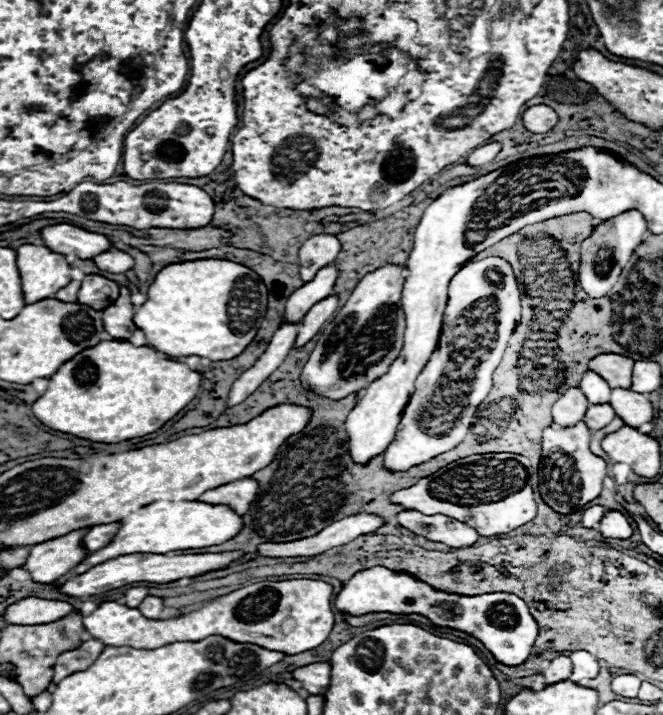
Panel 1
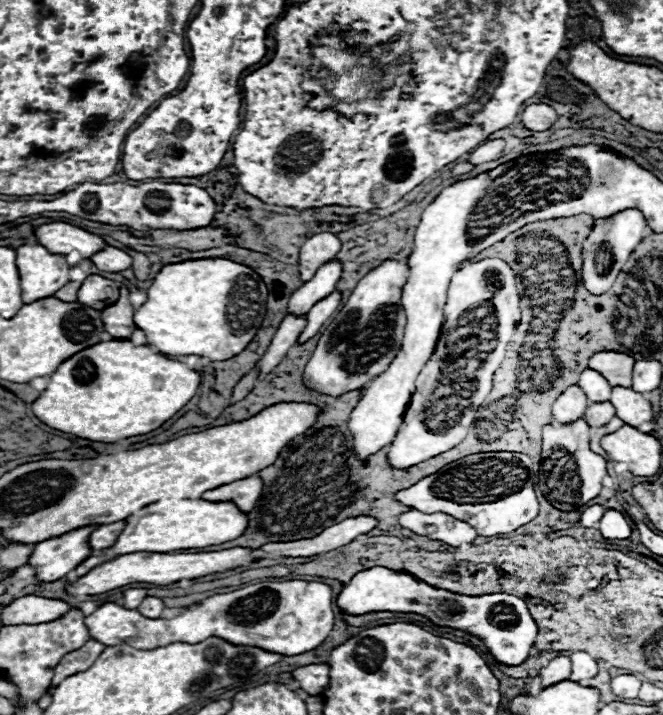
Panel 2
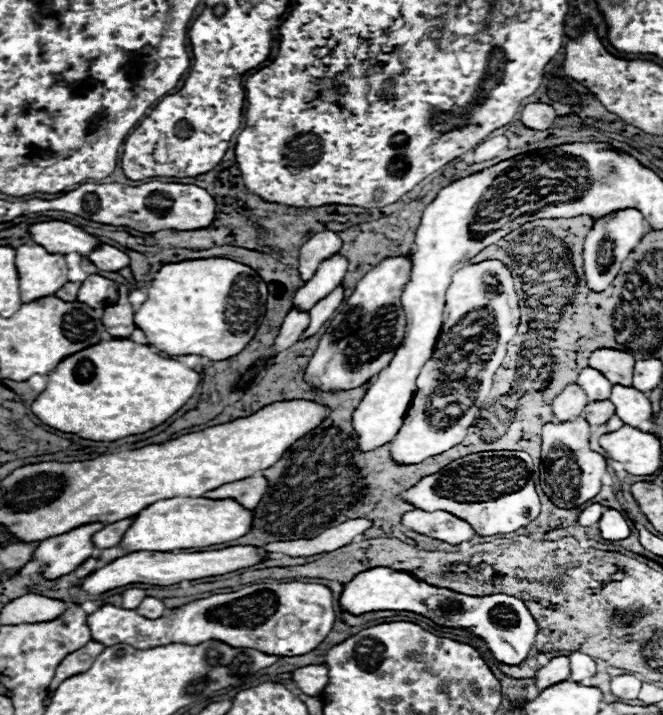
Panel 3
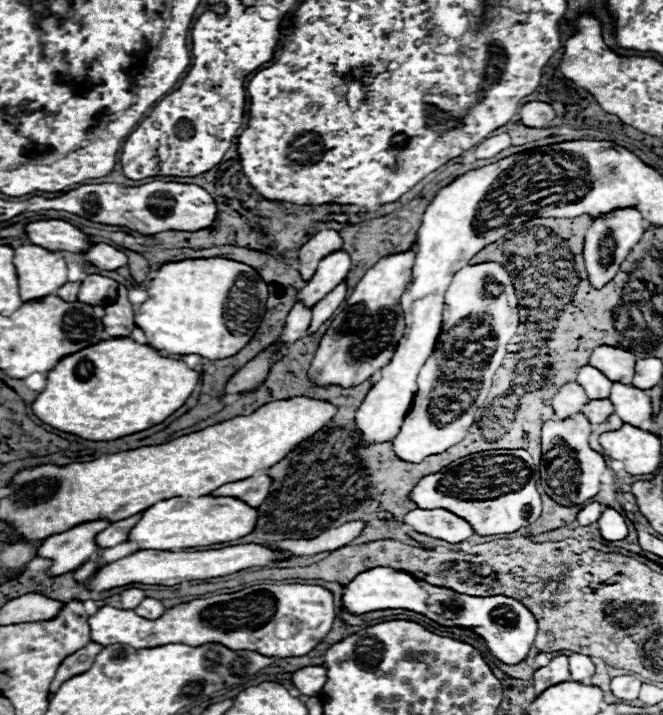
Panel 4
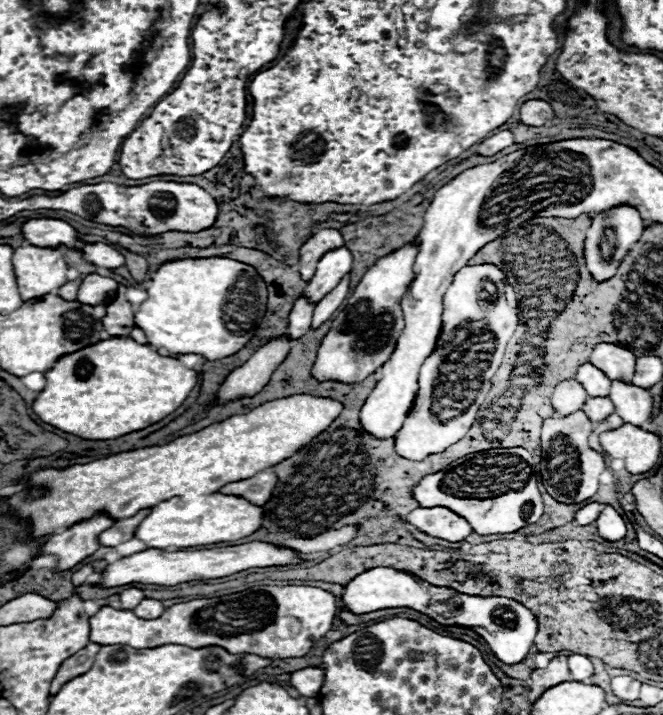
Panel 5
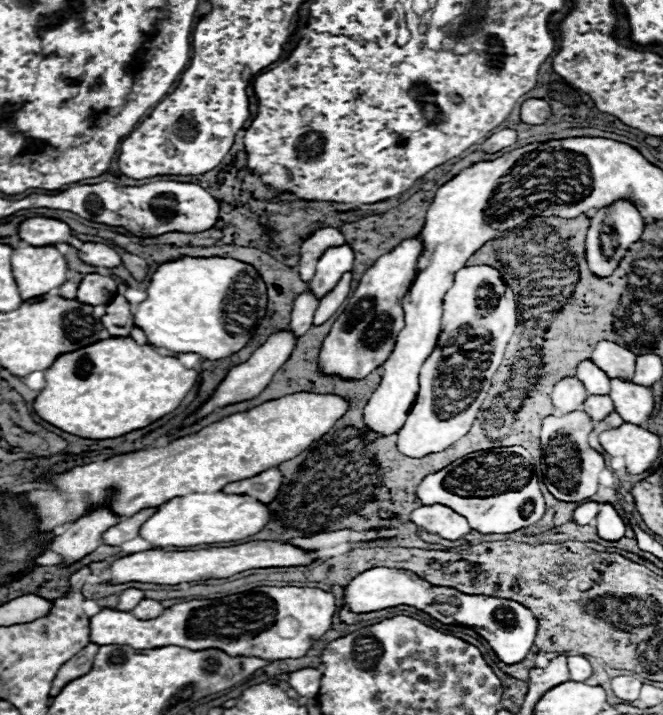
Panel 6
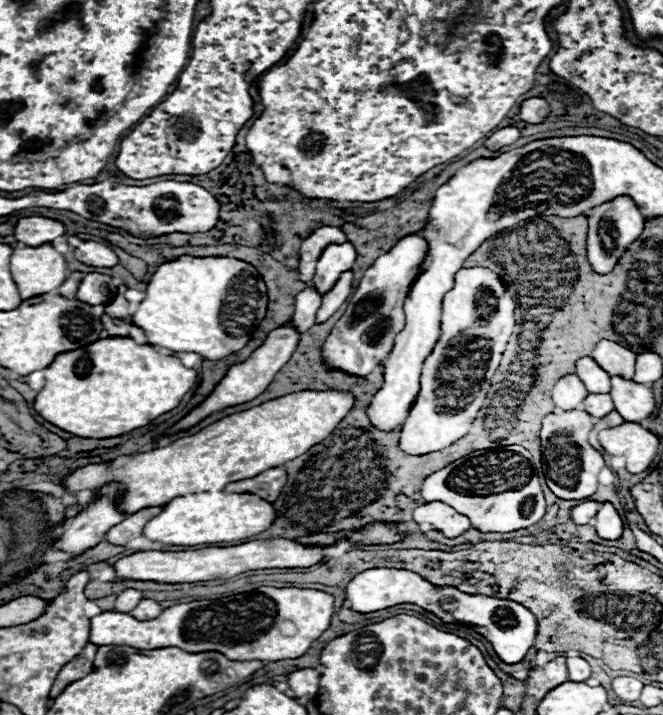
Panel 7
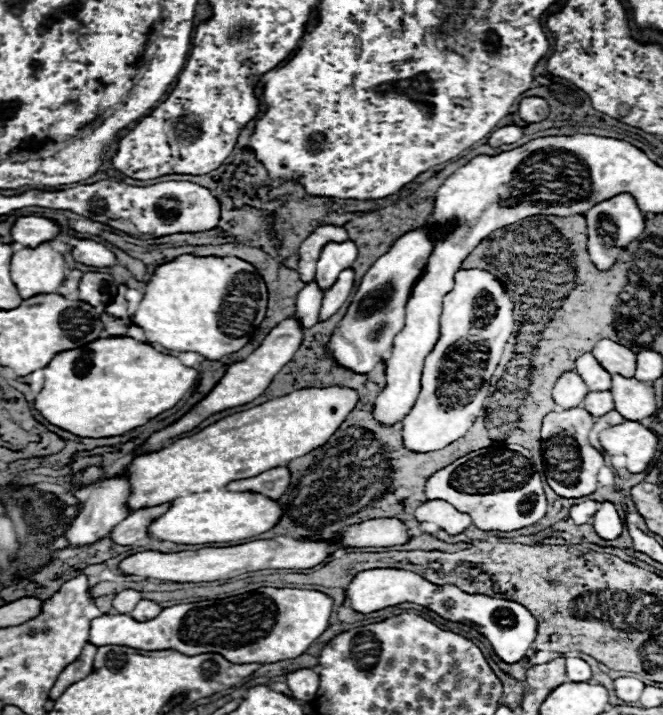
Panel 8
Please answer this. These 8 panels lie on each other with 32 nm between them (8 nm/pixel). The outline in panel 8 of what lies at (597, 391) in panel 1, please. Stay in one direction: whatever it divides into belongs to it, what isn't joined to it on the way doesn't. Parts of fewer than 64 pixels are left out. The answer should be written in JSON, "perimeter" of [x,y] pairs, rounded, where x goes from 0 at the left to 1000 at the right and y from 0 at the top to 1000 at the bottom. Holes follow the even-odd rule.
{"perimeter":[[[878,495],[869,503],[869,520],[881,537],[887,537],[890,548],[914,548],[920,545],[920,523],[905,512],[905,506],[893,495]]]}

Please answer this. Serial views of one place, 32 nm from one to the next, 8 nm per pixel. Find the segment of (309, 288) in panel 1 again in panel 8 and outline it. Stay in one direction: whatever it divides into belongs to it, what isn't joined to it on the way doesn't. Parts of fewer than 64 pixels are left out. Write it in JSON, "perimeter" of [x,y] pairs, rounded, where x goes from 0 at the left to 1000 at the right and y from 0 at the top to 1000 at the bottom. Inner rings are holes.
{"perimeter":[[[531,336],[522,338],[498,338],[486,347],[480,369],[477,369],[477,397],[483,397],[483,406],[495,406],[501,403],[501,397],[507,394],[510,383],[519,375],[531,375],[534,364],[540,358],[540,347]]]}

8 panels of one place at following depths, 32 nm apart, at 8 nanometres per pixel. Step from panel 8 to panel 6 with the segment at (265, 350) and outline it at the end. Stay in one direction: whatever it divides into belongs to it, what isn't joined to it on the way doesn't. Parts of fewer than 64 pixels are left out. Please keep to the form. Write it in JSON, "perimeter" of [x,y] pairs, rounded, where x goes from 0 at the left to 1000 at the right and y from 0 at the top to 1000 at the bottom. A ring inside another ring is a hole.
{"perimeter":[[[440,464],[410,467],[410,470],[374,501],[374,506],[368,506],[368,509],[362,509],[362,512],[356,512],[356,515],[350,515],[350,517],[344,520],[344,526],[341,526],[341,529],[332,534],[332,540],[326,543],[323,554],[320,554],[293,582],[287,582],[287,585],[281,587],[281,593],[293,593],[296,585],[308,585],[311,579],[317,579],[317,576],[326,573],[326,571],[335,571],[335,568],[344,568],[344,565],[353,565],[353,562],[365,562],[365,559],[377,559],[377,557],[389,554],[389,551],[407,537],[407,531],[410,531],[410,526],[416,523],[416,517],[419,517],[419,515],[434,503],[434,498],[440,495],[443,478],[446,478],[446,473],[443,473]]]}

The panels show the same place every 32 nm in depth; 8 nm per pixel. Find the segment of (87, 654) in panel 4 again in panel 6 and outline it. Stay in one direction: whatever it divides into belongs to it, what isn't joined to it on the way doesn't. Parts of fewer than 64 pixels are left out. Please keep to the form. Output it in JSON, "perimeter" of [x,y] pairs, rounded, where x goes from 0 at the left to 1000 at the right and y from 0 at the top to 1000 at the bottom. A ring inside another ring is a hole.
{"perimeter":[[[136,898],[136,901],[133,901],[130,906],[124,906],[115,917],[109,917],[109,923],[97,926],[94,934],[90,934],[90,940],[87,940],[87,945],[84,945],[84,951],[78,954],[75,973],[84,973],[84,971],[97,962],[97,957],[103,957],[106,951],[112,951],[112,948],[127,945],[130,940],[136,940],[145,912],[148,912],[148,901],[139,901],[139,898]]]}

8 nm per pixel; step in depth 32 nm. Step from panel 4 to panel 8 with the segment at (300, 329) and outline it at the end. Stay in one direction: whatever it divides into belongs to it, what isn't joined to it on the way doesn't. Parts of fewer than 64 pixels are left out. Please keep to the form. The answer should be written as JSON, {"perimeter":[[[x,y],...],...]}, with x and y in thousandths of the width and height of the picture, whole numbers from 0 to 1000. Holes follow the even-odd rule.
{"perimeter":[[[468,394],[452,406],[446,420],[446,448],[459,453],[459,462],[471,459],[480,450],[486,417],[489,417],[489,408],[480,403],[477,394]]]}

